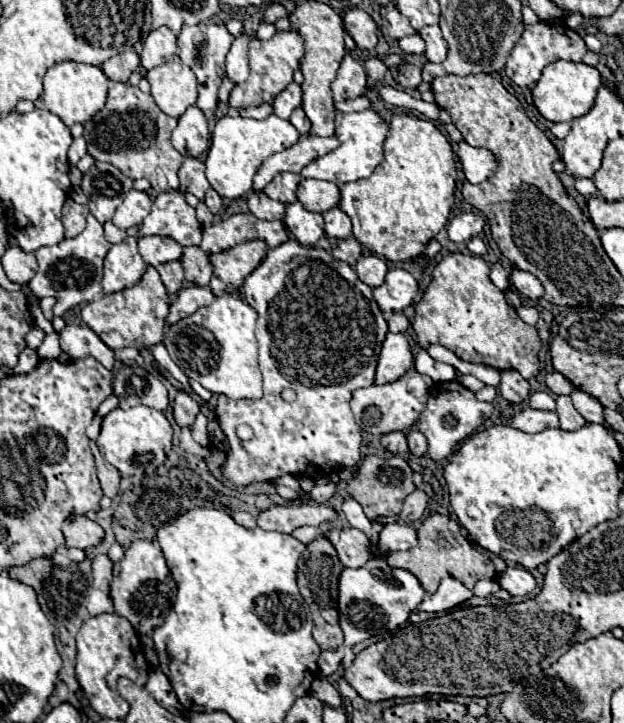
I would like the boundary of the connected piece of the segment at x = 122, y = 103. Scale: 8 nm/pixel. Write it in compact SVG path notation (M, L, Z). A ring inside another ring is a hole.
M112 83L108 101L90 121L84 123L84 139L88 153L96 161L118 167L130 179L148 179L156 193L178 189L178 169L184 157L172 147L170 135L176 127L176 119L158 109L154 97L142 93L138 87L126 87L126 83Z

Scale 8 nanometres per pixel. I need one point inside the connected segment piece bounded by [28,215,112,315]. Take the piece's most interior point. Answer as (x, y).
(71, 272)

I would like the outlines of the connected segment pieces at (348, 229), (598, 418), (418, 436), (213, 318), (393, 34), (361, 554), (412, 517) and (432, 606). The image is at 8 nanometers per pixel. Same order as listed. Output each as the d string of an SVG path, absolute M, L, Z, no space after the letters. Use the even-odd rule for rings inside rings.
M334 207L334 209L326 211L322 217L324 217L324 223L326 223L324 229L326 229L328 237L348 239L352 235L352 221L340 207Z
M574 389L574 393L572 393L570 397L572 397L572 403L574 403L576 411L578 411L586 421L602 423L602 405L600 405L592 395Z
M414 429L408 431L408 447L410 447L410 453L414 453L416 457L426 455L426 449L428 449L426 437L420 431L414 431Z
M238 295L216 297L212 305L170 325L164 333L164 347L172 361L212 393L230 399L260 399L262 373L258 369L258 343L254 337L256 311Z
M390 7L388 13L386 13L386 21L388 21L388 35L390 39L402 39L406 35L412 35L416 33L412 27L410 27L410 21L396 9L396 7Z
M346 527L340 531L336 551L338 551L338 559L342 561L342 565L350 567L350 569L362 567L372 557L370 541L366 539L366 535L362 531L352 529L352 527Z
M414 489L406 499L404 499L404 509L398 515L402 523L414 523L418 521L428 507L428 495L422 489Z
M446 577L440 581L438 591L432 595L426 595L426 599L420 603L418 609L428 611L428 613L442 613L442 611L450 611L450 609L466 603L472 597L474 597L474 593L470 589L466 589L458 579Z

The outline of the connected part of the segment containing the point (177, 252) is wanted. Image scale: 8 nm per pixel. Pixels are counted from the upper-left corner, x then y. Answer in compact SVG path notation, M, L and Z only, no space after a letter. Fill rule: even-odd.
M142 237L138 241L138 251L142 259L152 267L182 259L182 245L174 243L170 237Z

